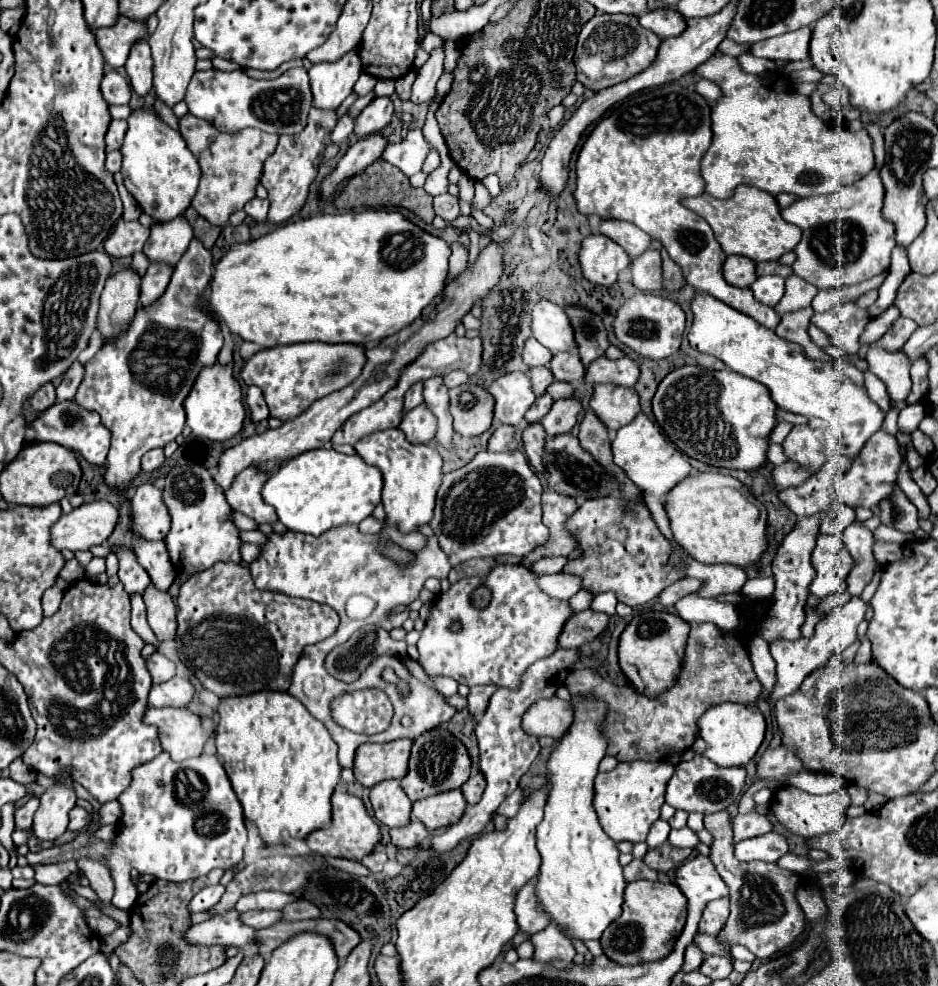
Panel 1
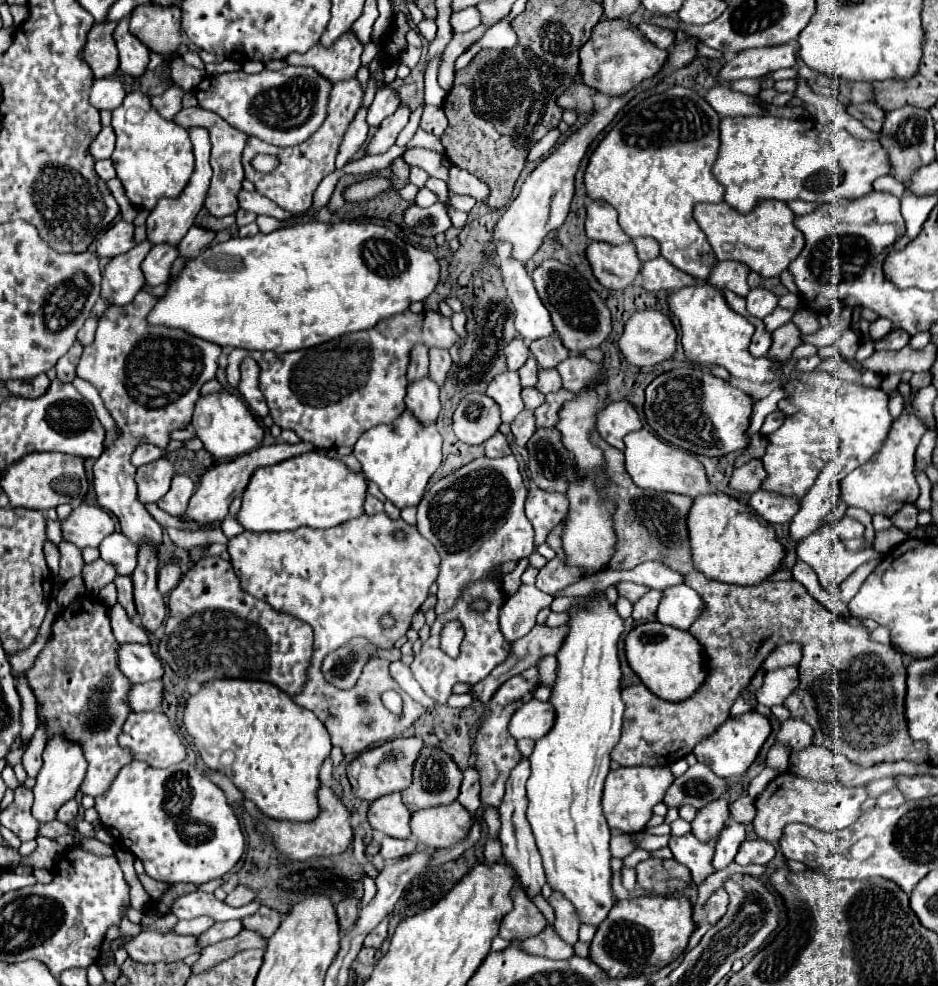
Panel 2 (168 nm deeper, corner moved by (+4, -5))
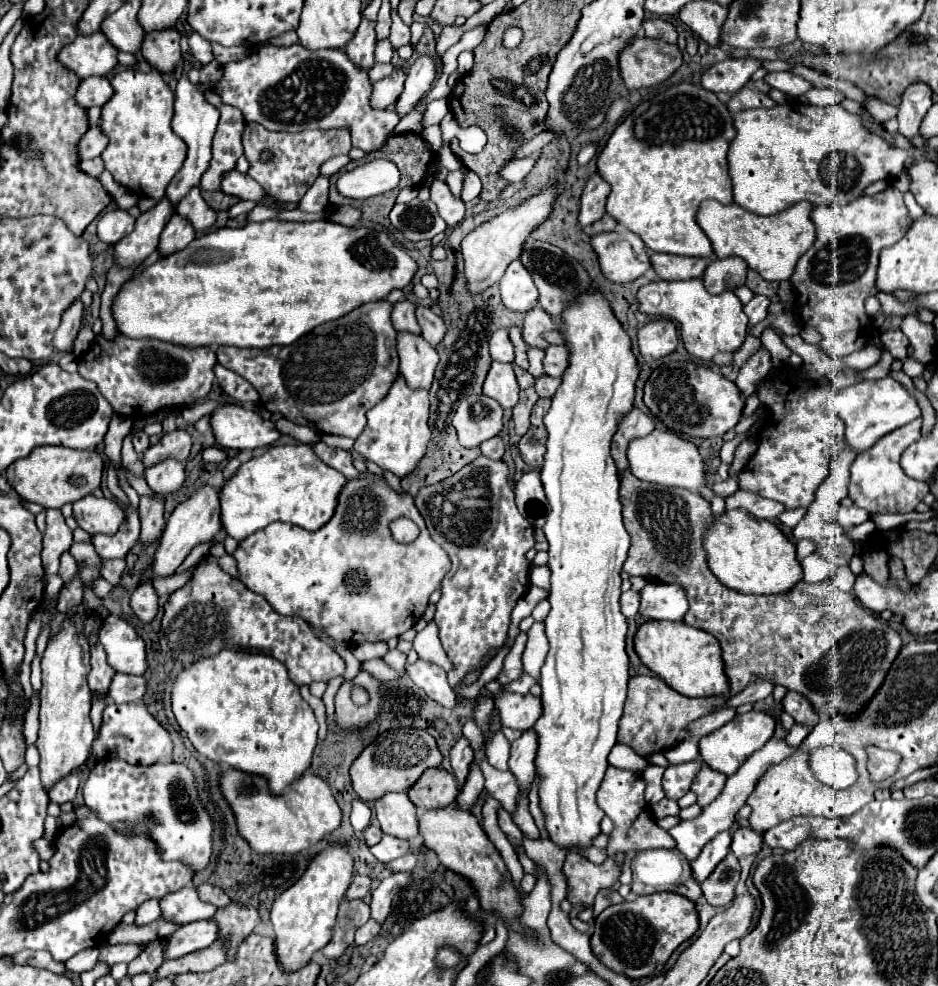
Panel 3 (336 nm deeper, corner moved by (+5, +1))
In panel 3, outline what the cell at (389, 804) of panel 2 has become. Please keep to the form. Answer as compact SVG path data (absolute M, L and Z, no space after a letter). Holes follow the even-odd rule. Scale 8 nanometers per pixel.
M391 792L383 798L373 802L375 816L381 824L381 830L385 834L397 836L397 838L417 838L417 816L415 816L415 804L407 798L405 792Z

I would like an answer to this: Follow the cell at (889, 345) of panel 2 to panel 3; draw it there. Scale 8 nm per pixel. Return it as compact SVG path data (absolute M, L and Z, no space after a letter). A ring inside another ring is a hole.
M887 328L887 330L881 330L879 334L881 338L881 344L883 348L897 360L905 360L907 358L907 346L909 346L909 340L905 338L905 334L899 330L899 328Z

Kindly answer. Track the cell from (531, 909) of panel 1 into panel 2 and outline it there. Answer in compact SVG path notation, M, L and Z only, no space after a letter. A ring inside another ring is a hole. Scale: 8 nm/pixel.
M522 756L518 766L514 766L514 770L510 772L510 778L506 782L506 794L504 794L498 810L500 810L500 822L502 822L502 830L500 830L502 856L518 872L524 892L528 894L528 898L532 898L532 896L540 894L540 890L546 882L546 876L544 876L544 868L542 868L542 858L540 858L536 842L534 842L534 834L530 834L530 824L526 822L526 806L528 806L526 780L528 778L530 778L530 764L528 764L528 758Z

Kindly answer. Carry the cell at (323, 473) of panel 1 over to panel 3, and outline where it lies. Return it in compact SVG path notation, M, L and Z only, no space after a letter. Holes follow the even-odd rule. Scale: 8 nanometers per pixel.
M311 444L273 446L265 454L241 464L237 474L221 486L221 522L235 540L243 540L271 522L289 522L305 530L319 530L331 520L345 484L347 478L327 466Z

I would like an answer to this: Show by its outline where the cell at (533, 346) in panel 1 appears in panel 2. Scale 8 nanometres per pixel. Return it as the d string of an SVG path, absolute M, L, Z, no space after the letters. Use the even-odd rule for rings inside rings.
M514 338L512 342L506 344L504 354L506 354L508 370L518 370L526 362L526 358L530 356L530 350L524 346L524 342L520 338Z

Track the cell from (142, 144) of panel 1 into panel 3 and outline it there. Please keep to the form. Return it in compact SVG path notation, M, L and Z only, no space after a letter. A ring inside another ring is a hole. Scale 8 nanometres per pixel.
M127 68L111 76L111 84L115 94L101 112L101 130L109 138L109 146L101 154L105 168L131 192L161 200L167 184L187 158L187 144L171 130L175 96L157 70L145 74Z

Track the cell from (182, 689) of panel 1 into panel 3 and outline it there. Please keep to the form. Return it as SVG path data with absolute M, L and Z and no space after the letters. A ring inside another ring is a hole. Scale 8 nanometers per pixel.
M115 674L109 688L109 698L115 704L133 704L133 702L141 702L145 692L147 692L147 680L143 676Z

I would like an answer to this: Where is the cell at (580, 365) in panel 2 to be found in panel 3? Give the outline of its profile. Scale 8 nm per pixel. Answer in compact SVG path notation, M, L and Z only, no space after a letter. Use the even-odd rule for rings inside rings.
M549 346L545 350L545 372L549 376L561 378L569 366L569 348L565 346Z

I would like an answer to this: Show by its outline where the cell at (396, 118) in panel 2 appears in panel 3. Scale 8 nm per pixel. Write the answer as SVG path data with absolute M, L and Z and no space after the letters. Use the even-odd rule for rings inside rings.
M421 56L415 60L415 64L411 66L407 80L405 80L405 88L401 92L401 96L397 98L395 112L397 116L407 116L415 104L431 90L433 80L437 78L437 60L433 56Z

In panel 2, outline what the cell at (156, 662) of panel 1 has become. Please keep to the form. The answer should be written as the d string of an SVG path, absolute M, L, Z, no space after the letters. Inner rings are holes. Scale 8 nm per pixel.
M120 644L118 648L118 668L122 674L134 684L142 680L160 680L164 674L162 662L154 656L152 648L148 644Z

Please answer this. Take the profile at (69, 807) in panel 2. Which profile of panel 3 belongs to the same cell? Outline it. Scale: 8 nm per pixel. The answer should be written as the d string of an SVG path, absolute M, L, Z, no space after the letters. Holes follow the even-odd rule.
M73 772L73 776L67 776L67 780L61 780L59 784L55 784L49 790L49 800L57 802L57 804L73 802L77 788L79 788L79 778L77 778L77 772Z

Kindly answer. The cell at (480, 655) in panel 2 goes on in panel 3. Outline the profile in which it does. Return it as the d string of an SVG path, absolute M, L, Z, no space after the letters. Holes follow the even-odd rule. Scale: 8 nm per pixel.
M417 660L413 664L405 666L405 674L435 702L439 702L445 708L453 708L457 704L455 692L447 684L447 674L441 666L427 662L427 660Z

